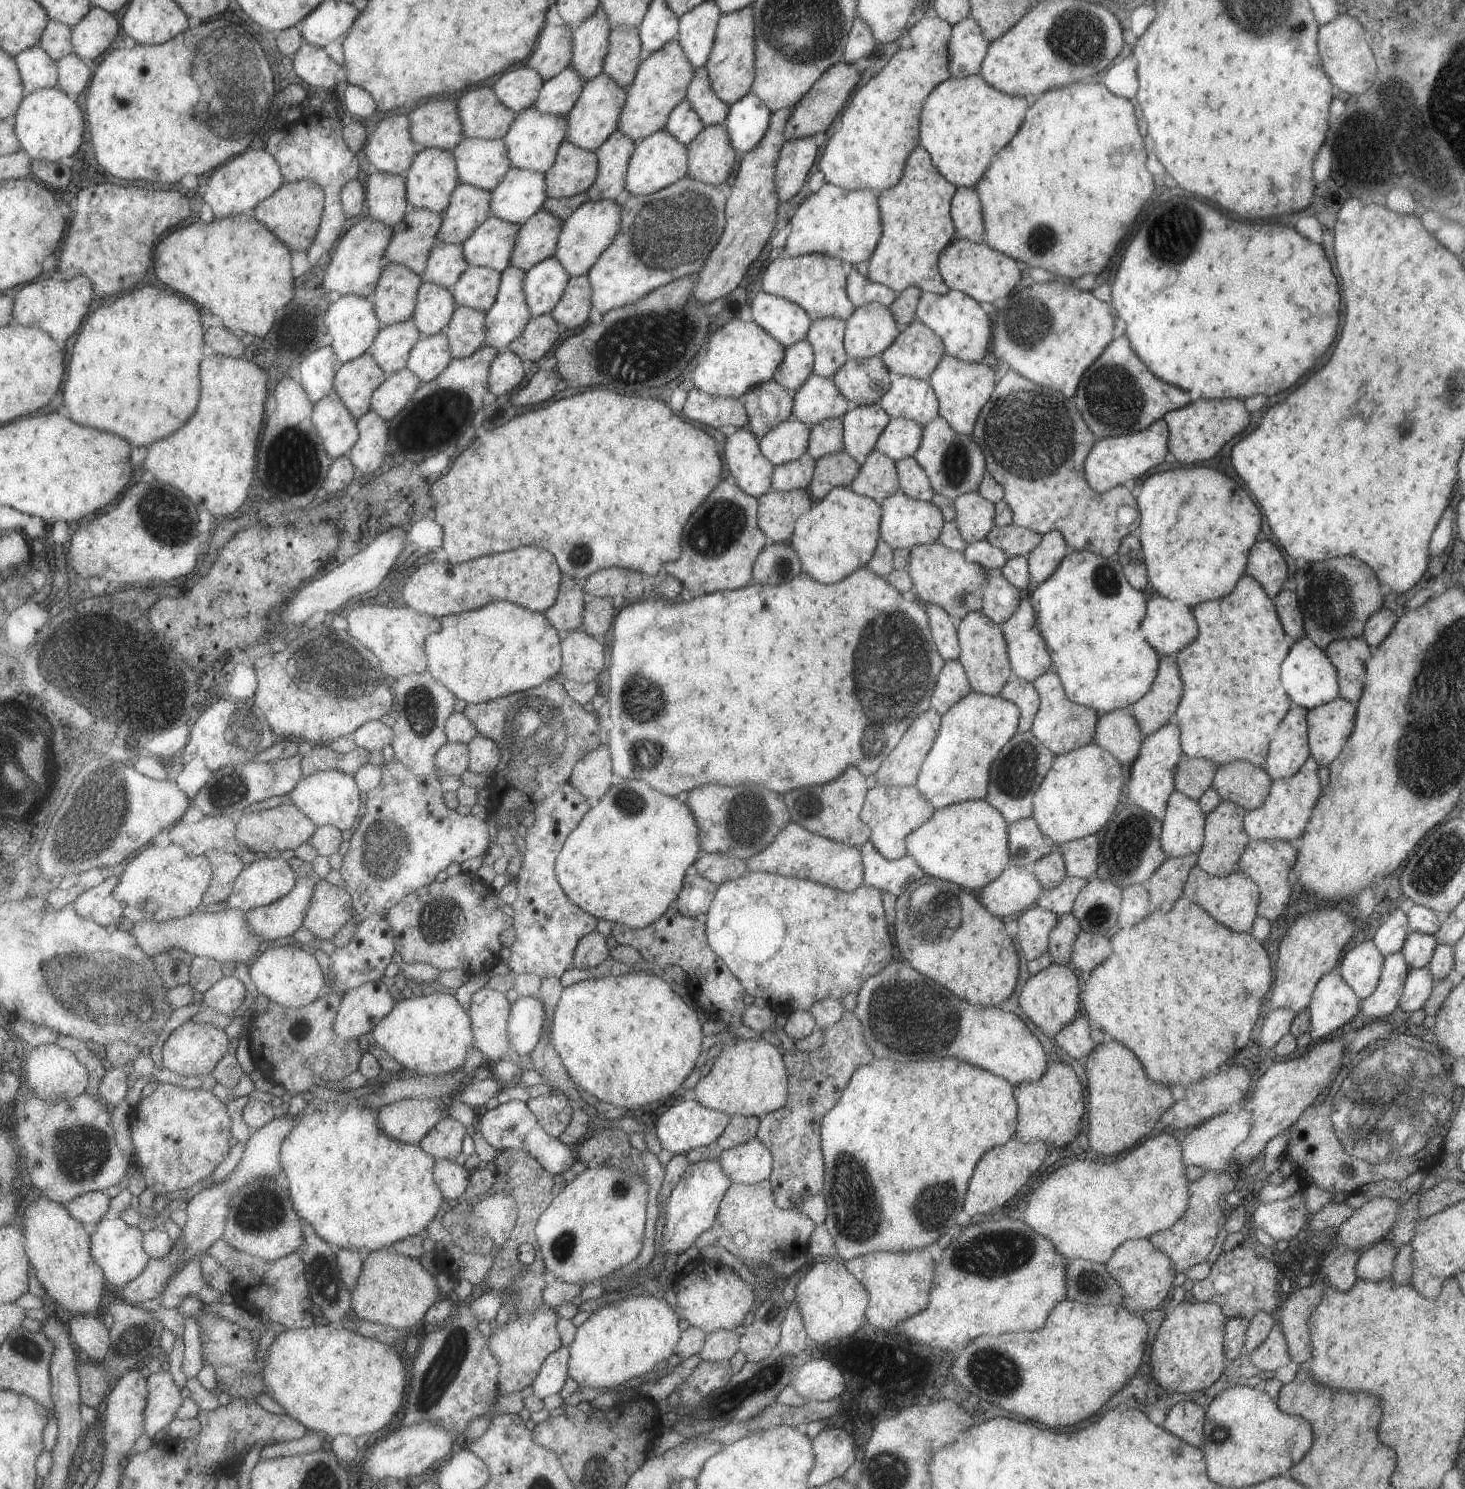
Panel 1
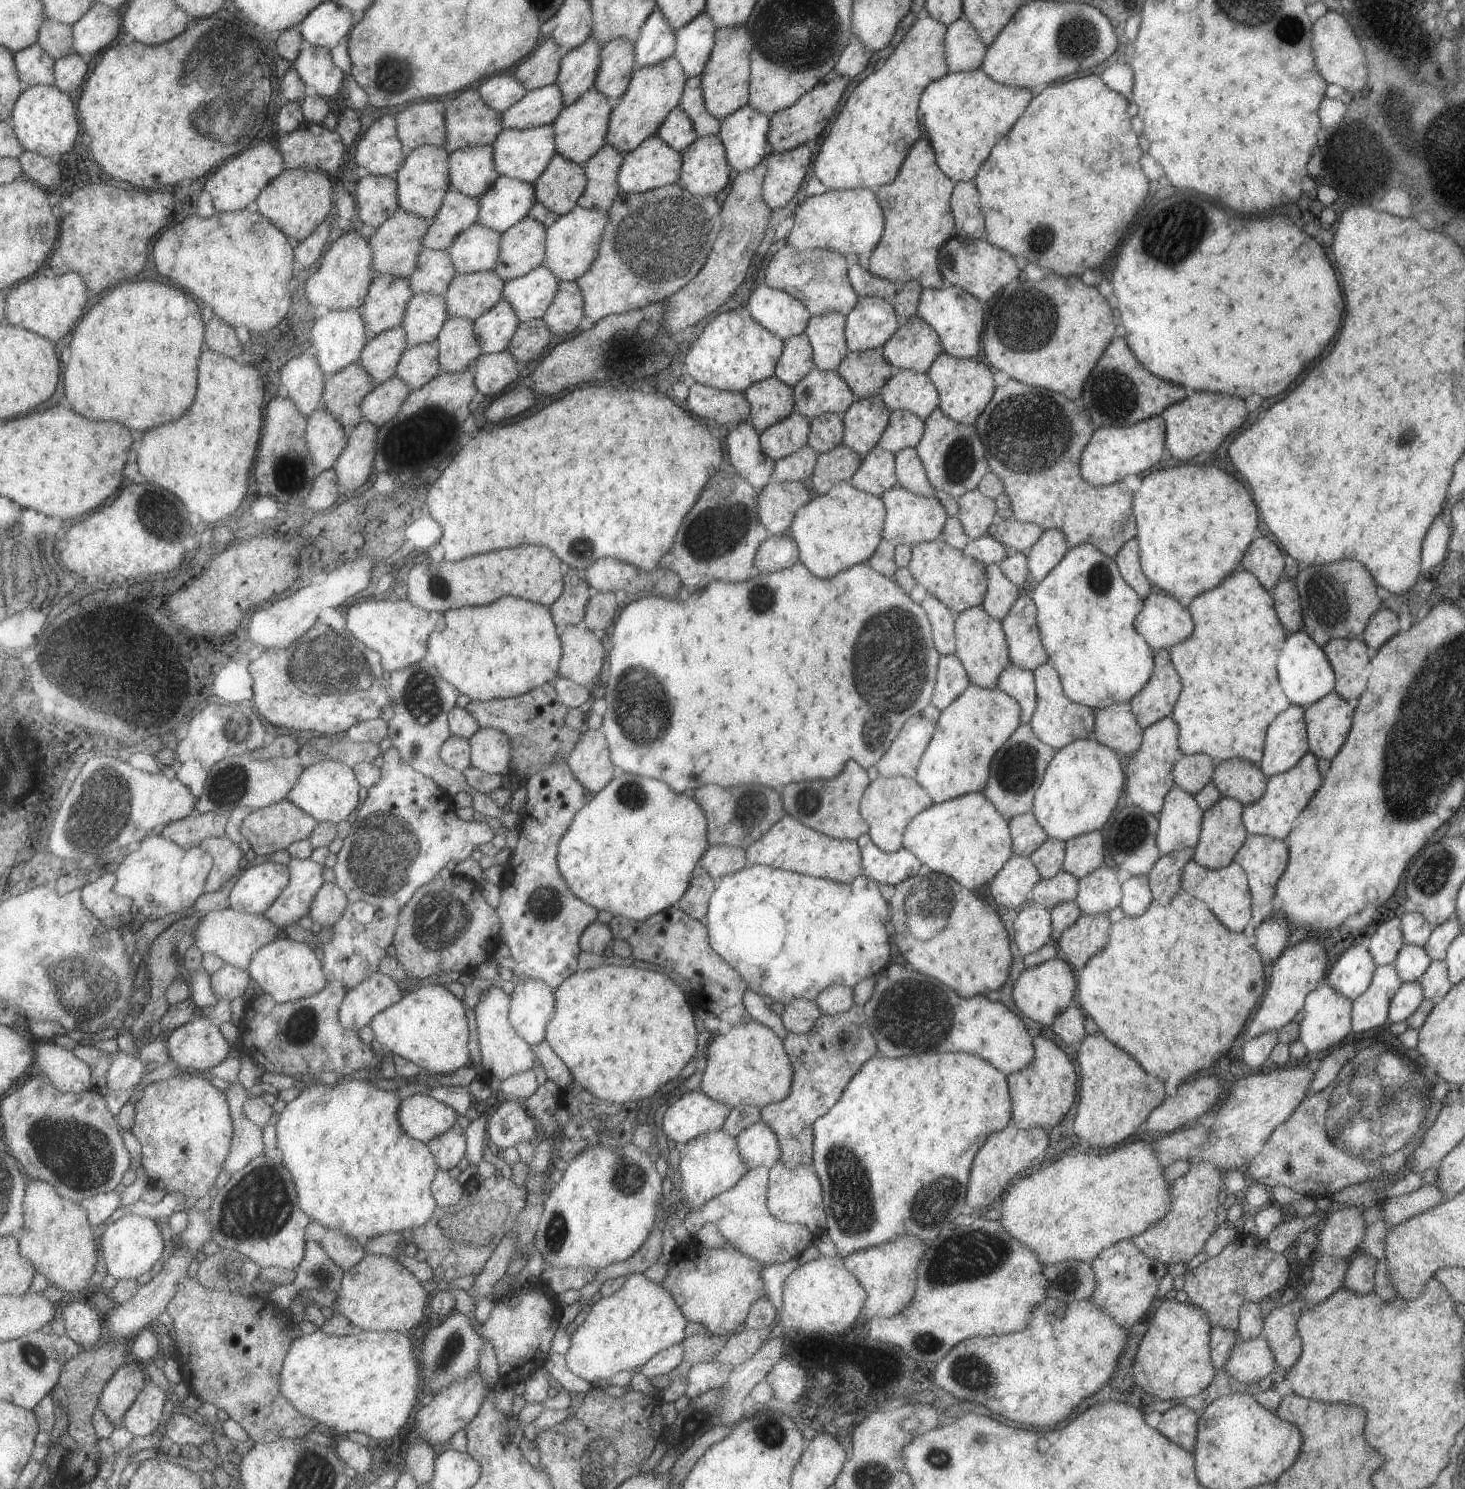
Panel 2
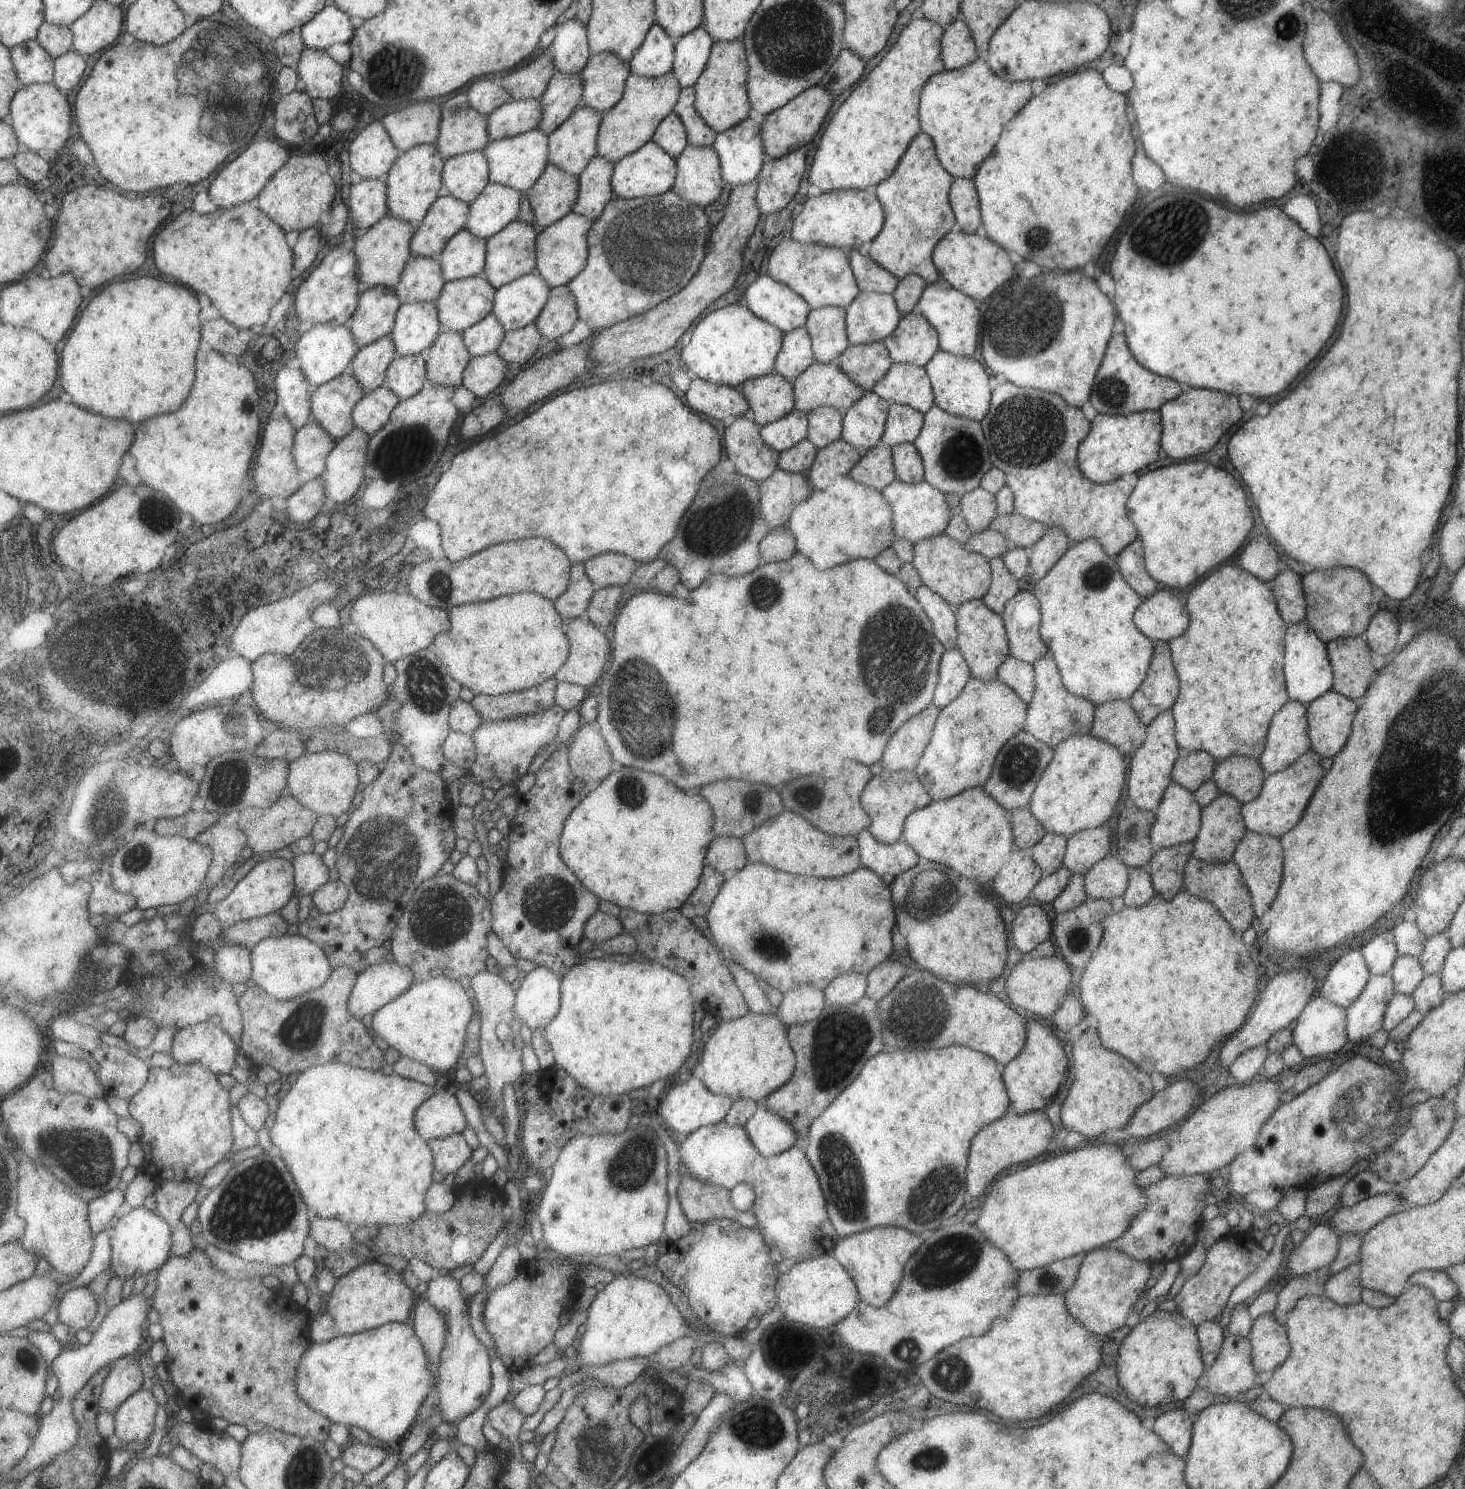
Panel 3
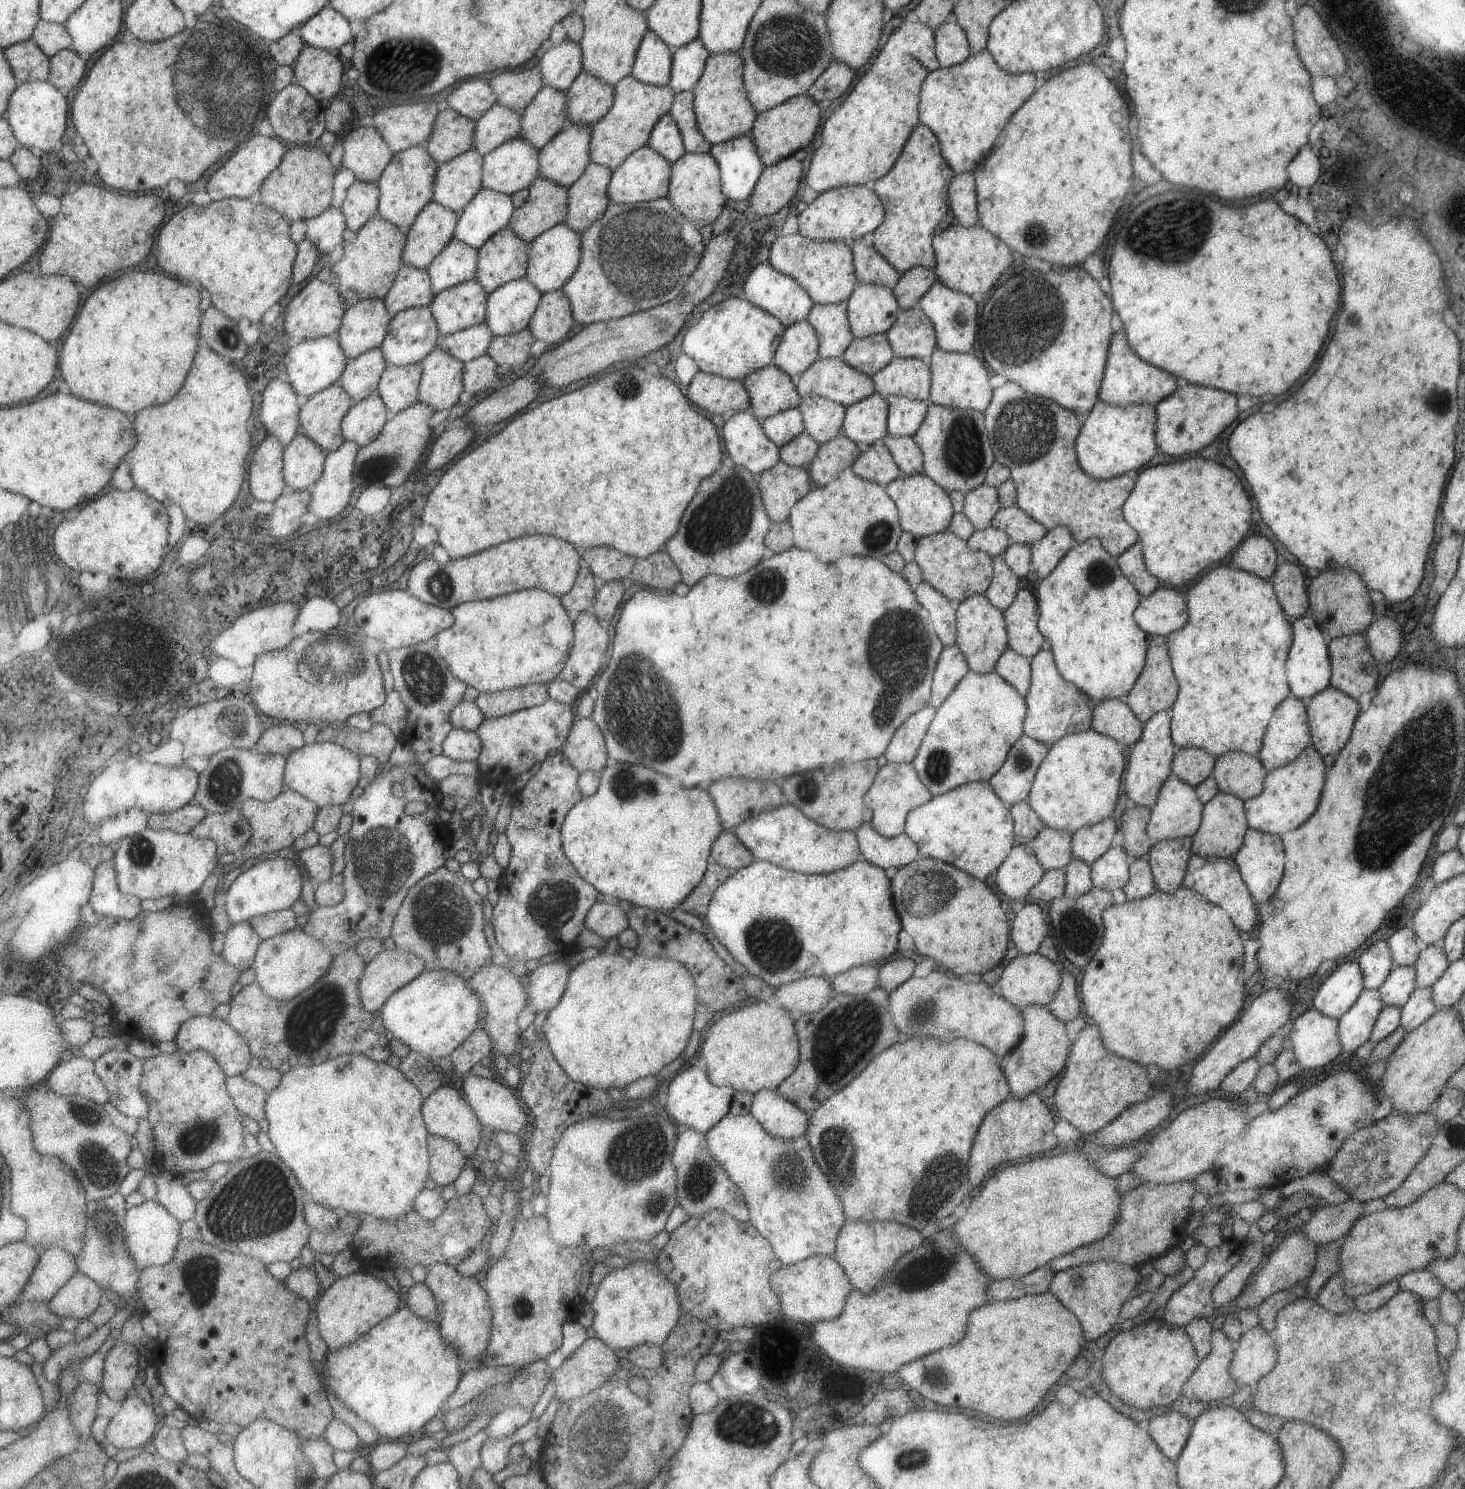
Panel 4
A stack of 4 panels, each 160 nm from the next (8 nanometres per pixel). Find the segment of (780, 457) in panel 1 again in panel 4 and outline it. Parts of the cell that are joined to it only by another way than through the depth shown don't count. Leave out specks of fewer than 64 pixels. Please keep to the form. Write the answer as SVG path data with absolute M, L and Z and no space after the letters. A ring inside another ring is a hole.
M797 407L761 420L761 426L765 436L778 447L787 444L804 431L802 416Z

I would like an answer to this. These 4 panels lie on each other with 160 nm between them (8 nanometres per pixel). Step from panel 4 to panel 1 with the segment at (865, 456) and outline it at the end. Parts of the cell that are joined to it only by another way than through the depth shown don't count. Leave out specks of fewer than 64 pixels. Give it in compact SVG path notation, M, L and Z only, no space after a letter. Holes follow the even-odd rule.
M874 448L860 465L857 476L847 486L855 494L869 497L879 504L885 497L899 492L894 460Z

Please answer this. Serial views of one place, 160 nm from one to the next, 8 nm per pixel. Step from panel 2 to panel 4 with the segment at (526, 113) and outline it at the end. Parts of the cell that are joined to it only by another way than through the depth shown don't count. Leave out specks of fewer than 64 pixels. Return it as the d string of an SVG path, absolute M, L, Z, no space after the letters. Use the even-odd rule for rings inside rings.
M494 104L474 122L474 145L481 156L496 149L502 142L517 137L522 124L520 111Z

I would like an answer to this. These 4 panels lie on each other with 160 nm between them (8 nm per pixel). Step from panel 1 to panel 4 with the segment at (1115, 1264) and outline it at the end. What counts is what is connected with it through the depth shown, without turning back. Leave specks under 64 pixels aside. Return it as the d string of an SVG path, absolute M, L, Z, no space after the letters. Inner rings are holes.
M1095 1261L1094 1263L1069 1267L1055 1271L1050 1280L1051 1291L1066 1309L1069 1309L1082 1326L1086 1341L1103 1336L1112 1326L1120 1324L1121 1304L1136 1293L1143 1284L1136 1267L1119 1264L1115 1261Z

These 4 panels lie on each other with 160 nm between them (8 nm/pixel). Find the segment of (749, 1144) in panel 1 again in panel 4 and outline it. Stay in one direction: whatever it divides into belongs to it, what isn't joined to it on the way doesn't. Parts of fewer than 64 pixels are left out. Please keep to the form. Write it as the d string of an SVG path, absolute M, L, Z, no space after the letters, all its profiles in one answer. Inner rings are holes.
M776 1088L761 1089L752 1094L749 1115L778 1141L792 1141L804 1136L808 1123L808 1115L777 1094Z

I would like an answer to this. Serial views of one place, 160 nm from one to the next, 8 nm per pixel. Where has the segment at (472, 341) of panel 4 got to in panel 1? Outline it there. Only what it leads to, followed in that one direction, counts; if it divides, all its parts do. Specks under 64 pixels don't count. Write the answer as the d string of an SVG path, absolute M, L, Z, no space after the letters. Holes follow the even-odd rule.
M519 267L503 269L500 272L500 288L496 296L496 301L492 304L492 308L485 313L485 344L491 345L497 352L505 349L513 339L519 337L525 325L531 320L532 314L530 313L523 290L525 273Z

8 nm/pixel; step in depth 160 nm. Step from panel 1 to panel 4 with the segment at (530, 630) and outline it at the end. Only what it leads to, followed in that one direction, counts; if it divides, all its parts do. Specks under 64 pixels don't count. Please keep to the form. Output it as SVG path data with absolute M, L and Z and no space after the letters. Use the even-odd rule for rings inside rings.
M527 589L501 598L469 601L451 611L456 621L451 628L436 636L439 653L449 663L453 674L479 693L492 693L553 681L565 664L573 644L572 616L566 612L556 596L542 590Z

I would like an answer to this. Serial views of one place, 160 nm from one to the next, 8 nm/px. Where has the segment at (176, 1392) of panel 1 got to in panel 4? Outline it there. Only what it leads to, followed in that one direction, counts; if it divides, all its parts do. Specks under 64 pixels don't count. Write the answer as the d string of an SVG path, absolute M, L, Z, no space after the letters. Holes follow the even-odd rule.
M141 1396L127 1397L109 1422L106 1436L117 1449L144 1447L153 1441L162 1424L162 1413Z

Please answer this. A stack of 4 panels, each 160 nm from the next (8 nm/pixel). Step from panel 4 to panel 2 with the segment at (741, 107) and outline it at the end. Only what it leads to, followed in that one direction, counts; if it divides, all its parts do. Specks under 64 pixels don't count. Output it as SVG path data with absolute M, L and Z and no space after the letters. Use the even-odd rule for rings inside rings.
M745 24L715 28L714 43L700 74L700 83L705 108L720 122L748 103L749 51L750 40Z

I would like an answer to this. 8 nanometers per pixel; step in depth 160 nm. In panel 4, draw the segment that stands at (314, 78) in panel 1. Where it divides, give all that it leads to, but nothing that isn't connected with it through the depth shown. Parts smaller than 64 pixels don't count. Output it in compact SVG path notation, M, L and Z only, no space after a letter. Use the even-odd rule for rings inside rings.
M306 45L294 69L297 83L319 100L337 96L343 86L345 64L330 50Z

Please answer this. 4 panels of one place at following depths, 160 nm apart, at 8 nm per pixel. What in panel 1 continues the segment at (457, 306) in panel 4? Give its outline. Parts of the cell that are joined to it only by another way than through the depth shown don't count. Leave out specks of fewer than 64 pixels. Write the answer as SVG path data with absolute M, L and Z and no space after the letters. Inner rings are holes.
M469 265L457 282L453 293L459 304L487 312L496 301L500 288L500 272Z

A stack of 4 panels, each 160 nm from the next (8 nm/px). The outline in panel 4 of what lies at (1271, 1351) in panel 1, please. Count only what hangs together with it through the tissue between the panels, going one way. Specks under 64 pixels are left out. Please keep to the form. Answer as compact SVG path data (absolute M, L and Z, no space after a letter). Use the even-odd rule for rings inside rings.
M1220 1328L1213 1330L1211 1352L1199 1361L1186 1380L1185 1387L1205 1407L1209 1402L1231 1396L1240 1389L1229 1372L1237 1345Z

